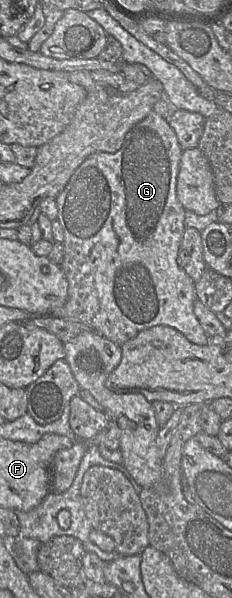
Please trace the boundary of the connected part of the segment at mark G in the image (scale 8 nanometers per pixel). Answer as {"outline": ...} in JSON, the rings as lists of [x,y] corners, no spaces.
{"outline":[[[153,110],[128,131],[122,147],[117,152],[93,153],[75,170],[65,188],[55,198],[58,208],[57,219],[64,232],[64,258],[60,267],[68,281],[68,299],[61,308],[52,312],[52,316],[81,322],[120,347],[136,337],[141,331],[158,325],[176,329],[194,344],[206,345],[208,343],[210,337],[202,328],[193,310],[194,302],[197,300],[195,283],[178,264],[178,251],[186,228],[184,224],[185,208],[179,202],[176,194],[182,152],[177,136],[169,122]]]}

